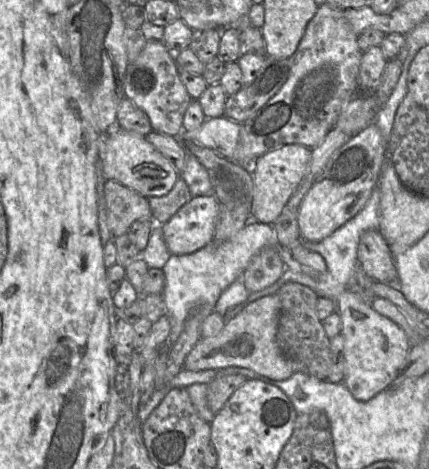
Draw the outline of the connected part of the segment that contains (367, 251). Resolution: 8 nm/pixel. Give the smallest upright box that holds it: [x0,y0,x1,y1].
[357,230,398,285]

